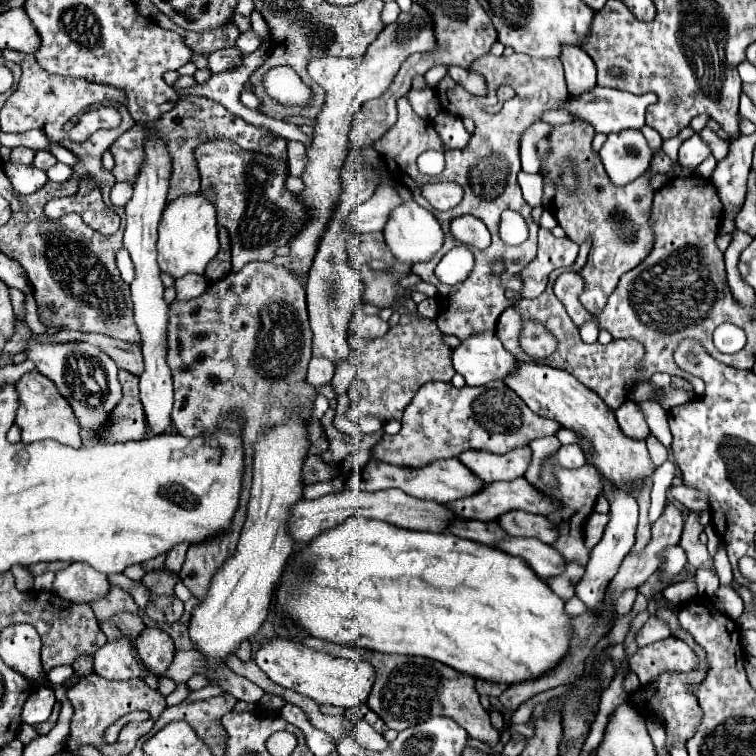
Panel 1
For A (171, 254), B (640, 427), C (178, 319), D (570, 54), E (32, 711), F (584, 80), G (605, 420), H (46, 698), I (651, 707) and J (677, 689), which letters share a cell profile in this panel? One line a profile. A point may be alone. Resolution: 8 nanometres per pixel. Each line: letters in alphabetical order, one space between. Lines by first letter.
A
B
C
D F
E H
G
I J

